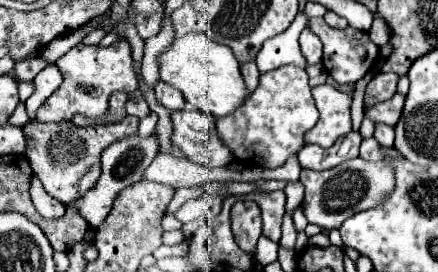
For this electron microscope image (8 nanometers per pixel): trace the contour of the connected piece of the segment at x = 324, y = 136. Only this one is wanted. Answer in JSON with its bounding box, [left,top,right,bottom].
[304,83,352,147]

